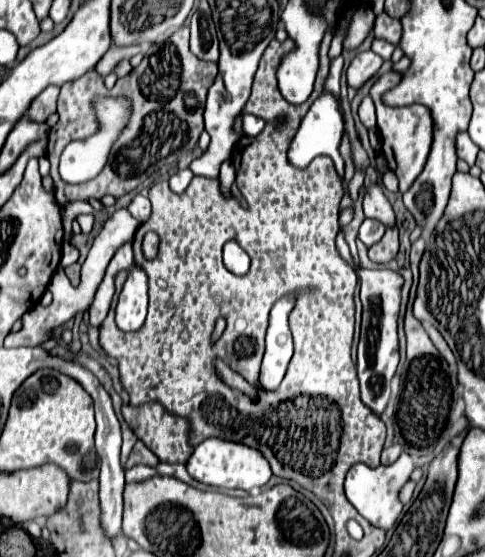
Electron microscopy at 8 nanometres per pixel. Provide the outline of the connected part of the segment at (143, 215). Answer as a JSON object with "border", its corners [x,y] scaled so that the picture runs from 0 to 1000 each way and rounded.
{"border":[[[282,350],[262,375],[266,375],[266,382],[274,390],[282,390],[295,400],[311,386],[311,361],[303,354],[295,354],[295,350]]]}

